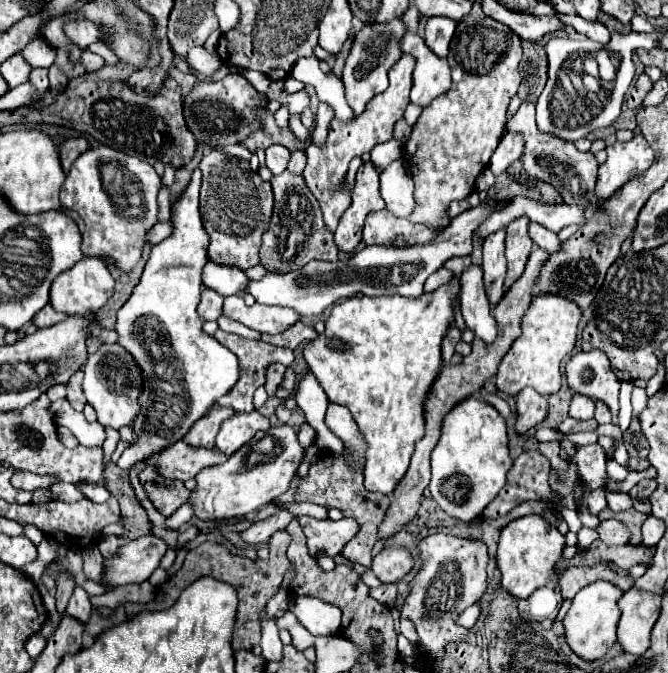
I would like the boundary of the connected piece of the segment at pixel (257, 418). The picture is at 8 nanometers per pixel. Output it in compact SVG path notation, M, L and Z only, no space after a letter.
M258 411L252 413L234 413L230 419L226 419L216 435L216 449L224 455L232 455L236 449L240 449L250 437L254 437L256 431L266 431L270 427L268 419L262 417Z

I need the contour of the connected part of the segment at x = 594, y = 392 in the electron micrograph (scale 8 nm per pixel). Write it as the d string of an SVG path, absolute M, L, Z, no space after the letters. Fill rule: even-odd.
M600 349L580 351L566 363L566 383L572 393L604 401L610 409L612 423L618 423L618 389L620 381L614 377L608 357Z

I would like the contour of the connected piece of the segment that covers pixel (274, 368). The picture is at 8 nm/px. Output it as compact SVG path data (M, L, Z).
M270 365L268 373L266 373L266 385L264 385L268 395L276 393L276 389L280 387L280 383L284 381L284 371L286 371L284 365Z

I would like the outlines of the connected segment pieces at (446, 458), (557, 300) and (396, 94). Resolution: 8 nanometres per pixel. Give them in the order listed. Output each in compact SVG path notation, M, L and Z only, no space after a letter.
M466 397L450 409L440 431L442 435L430 457L432 479L428 489L448 515L460 521L472 521L506 485L506 473L512 465L506 421L492 405L476 397Z
M536 297L522 317L522 335L514 341L496 373L496 389L516 397L524 387L532 387L542 395L554 395L560 389L560 361L574 349L578 321L582 313L564 297Z
M402 55L402 59L390 69L390 87L382 95L376 95L370 101L370 105L366 105L364 113L360 113L348 123L334 118L328 129L326 143L324 145L312 143L306 149L308 163L304 169L304 179L312 195L318 199L320 209L324 213L324 223L330 231L336 229L338 219L348 209L348 189L342 187L346 179L346 171L348 171L348 161L356 155L370 153L378 143L386 143L392 139L392 127L398 119L402 119L404 109L410 103L408 95L412 89L412 69L414 69L414 57Z

